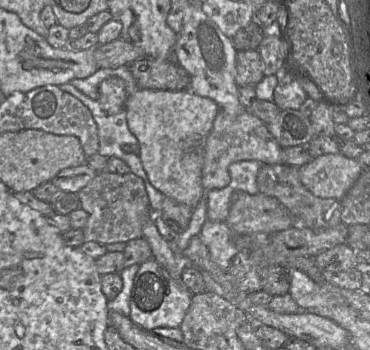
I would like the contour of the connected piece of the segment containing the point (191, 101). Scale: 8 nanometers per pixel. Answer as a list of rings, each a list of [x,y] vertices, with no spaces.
[[[138,89],[125,103],[127,125],[140,145],[140,160],[150,183],[164,196],[192,208],[205,197],[202,167],[205,140],[219,106],[191,90]]]

